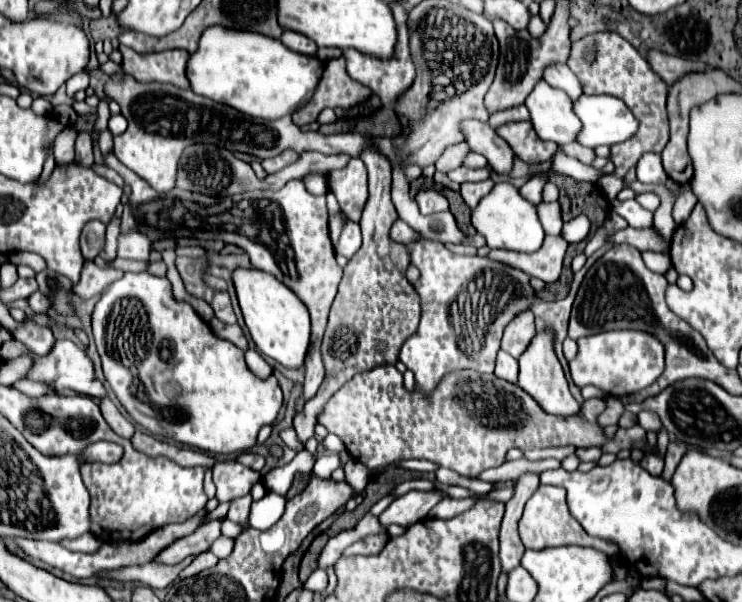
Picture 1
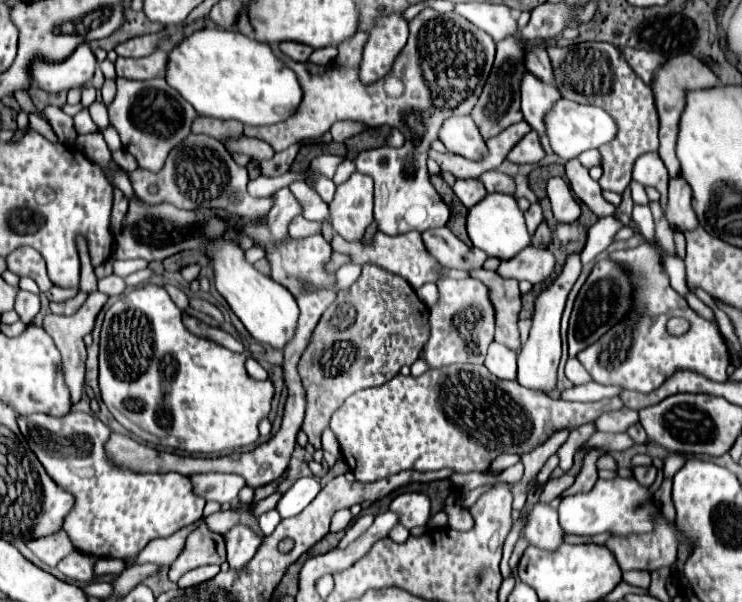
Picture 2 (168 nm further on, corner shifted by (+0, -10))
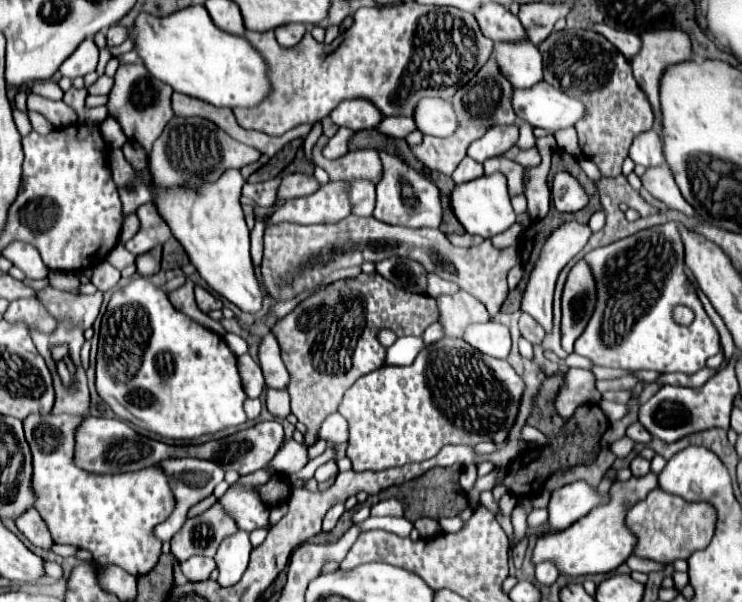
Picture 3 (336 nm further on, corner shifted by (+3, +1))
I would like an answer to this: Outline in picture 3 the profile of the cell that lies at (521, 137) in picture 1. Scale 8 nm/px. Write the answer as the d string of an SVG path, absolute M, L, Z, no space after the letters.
M518 121L516 125L518 125L518 129L520 129L520 139L518 139L516 145L518 145L520 149L530 149L530 147L534 147L536 137L534 137L534 133L532 133L532 125L528 125L526 121Z

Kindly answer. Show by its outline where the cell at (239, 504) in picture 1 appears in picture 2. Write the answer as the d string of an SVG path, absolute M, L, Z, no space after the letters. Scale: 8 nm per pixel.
M237 524L225 534L225 544L227 544L227 562L231 568L239 570L243 568L253 554L257 552L261 544L261 536L247 528L245 524Z

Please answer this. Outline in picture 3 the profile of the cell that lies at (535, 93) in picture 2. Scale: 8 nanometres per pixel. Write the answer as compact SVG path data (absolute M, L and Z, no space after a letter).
M498 41L494 43L492 55L500 65L500 73L504 73L514 87L526 89L542 81L542 57L530 41L520 41L520 45L504 45Z

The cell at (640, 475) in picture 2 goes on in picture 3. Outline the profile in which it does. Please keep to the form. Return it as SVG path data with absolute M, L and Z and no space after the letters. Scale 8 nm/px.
M634 457L632 459L632 463L630 463L630 471L632 471L632 475L636 475L636 477L642 477L642 475L646 475L648 471L650 471L650 461L646 461L644 457Z

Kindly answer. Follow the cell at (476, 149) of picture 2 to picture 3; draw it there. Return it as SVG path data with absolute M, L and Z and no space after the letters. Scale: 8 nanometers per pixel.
M424 97L414 109L414 123L418 131L434 137L448 137L456 131L456 115L450 101L438 97Z

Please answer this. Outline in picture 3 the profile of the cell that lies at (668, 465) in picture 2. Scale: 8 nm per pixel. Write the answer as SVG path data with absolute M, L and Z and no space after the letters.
M648 473L644 477L630 477L628 481L616 481L610 487L610 501L608 505L598 505L592 509L592 513L580 517L574 525L560 533L550 533L538 539L532 561L540 563L546 559L556 561L560 573L566 575L590 575L590 573L608 573L614 571L618 565L622 565L636 547L636 537L632 537L624 525L626 511L642 501L652 489L658 487L658 475Z

